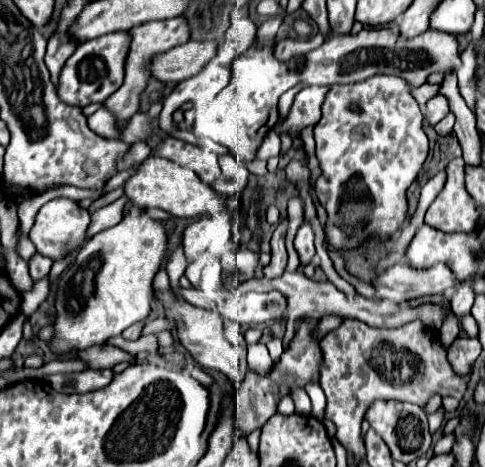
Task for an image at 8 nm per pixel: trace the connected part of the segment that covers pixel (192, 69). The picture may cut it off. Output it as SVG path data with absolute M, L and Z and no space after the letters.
M189 41L165 53L165 57L157 57L153 63L153 77L163 83L179 83L197 75L217 53L219 41Z

